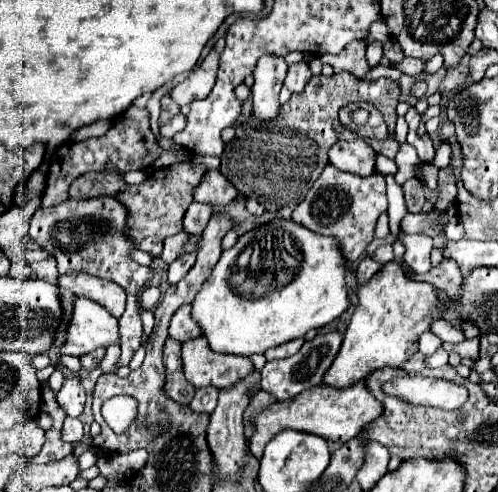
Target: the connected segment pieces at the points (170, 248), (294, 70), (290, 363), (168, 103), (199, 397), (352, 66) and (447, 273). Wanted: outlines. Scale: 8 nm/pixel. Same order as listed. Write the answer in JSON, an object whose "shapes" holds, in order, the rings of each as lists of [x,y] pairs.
{"shapes":[[[[180,231],[178,235],[172,235],[172,237],[164,239],[164,251],[162,251],[162,257],[160,257],[160,259],[170,265],[170,263],[176,261],[180,255],[192,253],[192,251],[196,251],[196,249],[198,249],[198,237]]],[[[300,61],[300,63],[290,65],[288,75],[286,75],[286,79],[284,79],[284,85],[286,85],[292,93],[300,93],[300,91],[306,87],[306,83],[310,81],[310,77],[312,77],[312,71],[310,71],[308,63],[306,63],[306,61]]],[[[338,331],[316,335],[312,341],[306,341],[304,347],[294,357],[268,361],[264,365],[264,369],[262,369],[262,389],[272,393],[278,401],[286,401],[286,399],[296,397],[304,389],[320,385],[326,369],[332,365],[334,357],[336,357],[336,353],[338,353],[338,349],[342,345],[342,339],[344,339],[344,335],[338,333]]],[[[164,95],[162,97],[162,113],[160,113],[160,125],[164,125],[164,123],[168,123],[174,115],[178,115],[178,111],[180,111],[180,107],[170,99],[170,95]]],[[[202,387],[196,389],[196,395],[188,407],[196,413],[212,413],[216,409],[216,401],[218,401],[218,391],[214,387]]],[[[352,41],[348,43],[338,55],[322,55],[322,63],[328,63],[334,67],[336,73],[340,71],[350,71],[352,75],[366,75],[368,73],[368,63],[364,57],[364,41]]],[[[400,261],[400,265],[406,277],[414,281],[426,281],[436,289],[444,289],[452,301],[462,297],[462,275],[454,261],[442,261],[438,267],[432,267],[428,273],[414,273],[404,261]]]]}

